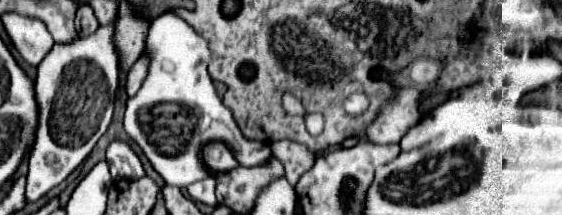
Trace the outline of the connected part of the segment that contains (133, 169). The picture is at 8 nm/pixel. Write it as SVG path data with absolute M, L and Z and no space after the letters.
M112 142L106 150L106 160L110 164L110 172L114 180L138 180L144 176L144 168L140 158L126 142Z

